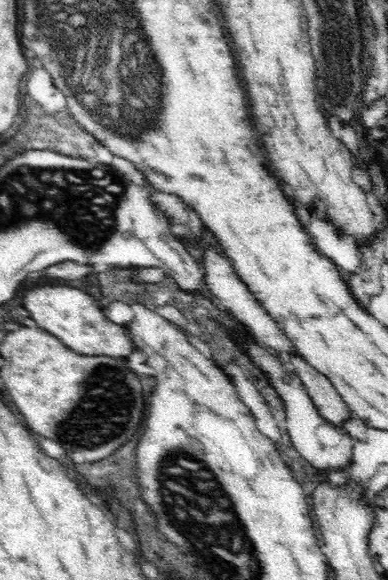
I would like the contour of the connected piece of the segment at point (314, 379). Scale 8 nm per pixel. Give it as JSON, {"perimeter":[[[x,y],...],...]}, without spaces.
{"perimeter":[[[296,353],[290,354],[293,371],[301,378],[304,387],[323,420],[333,425],[341,426],[352,416],[349,406],[346,405],[340,393],[333,389],[333,385],[327,381],[321,372],[311,367],[303,358]]]}

